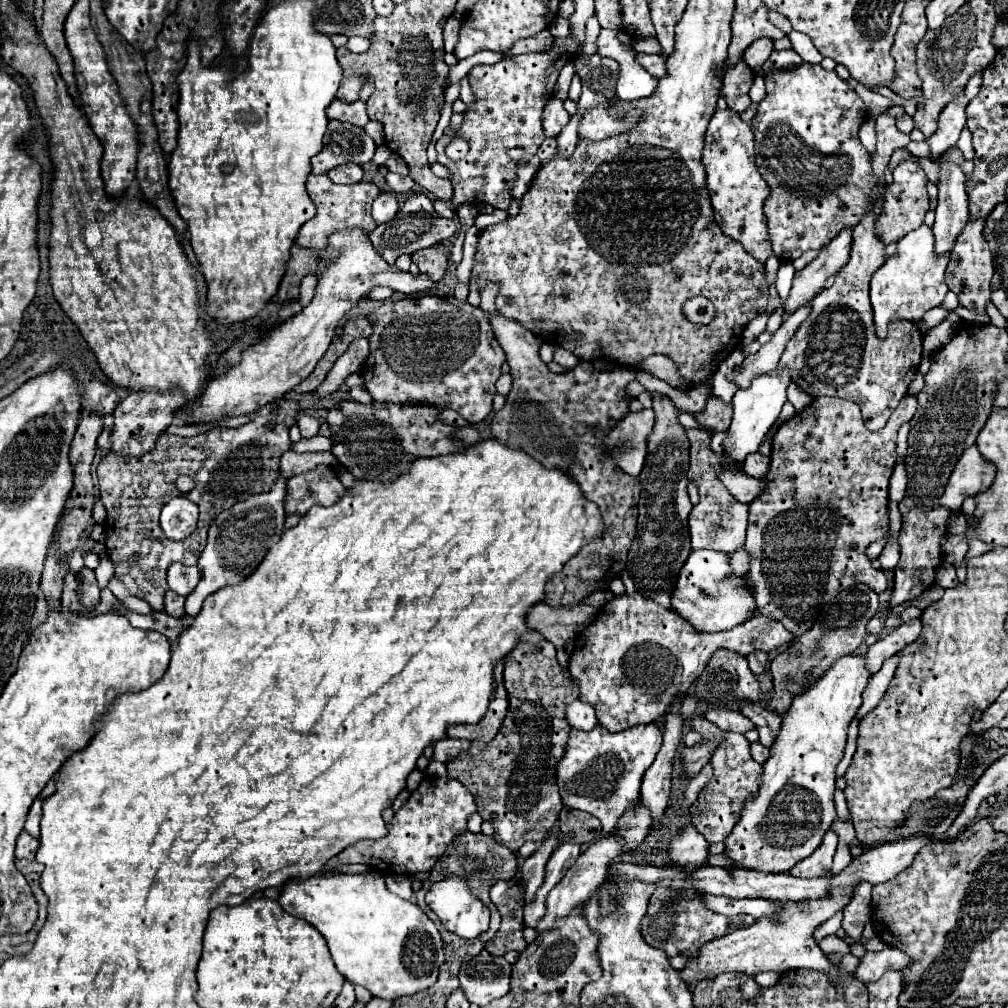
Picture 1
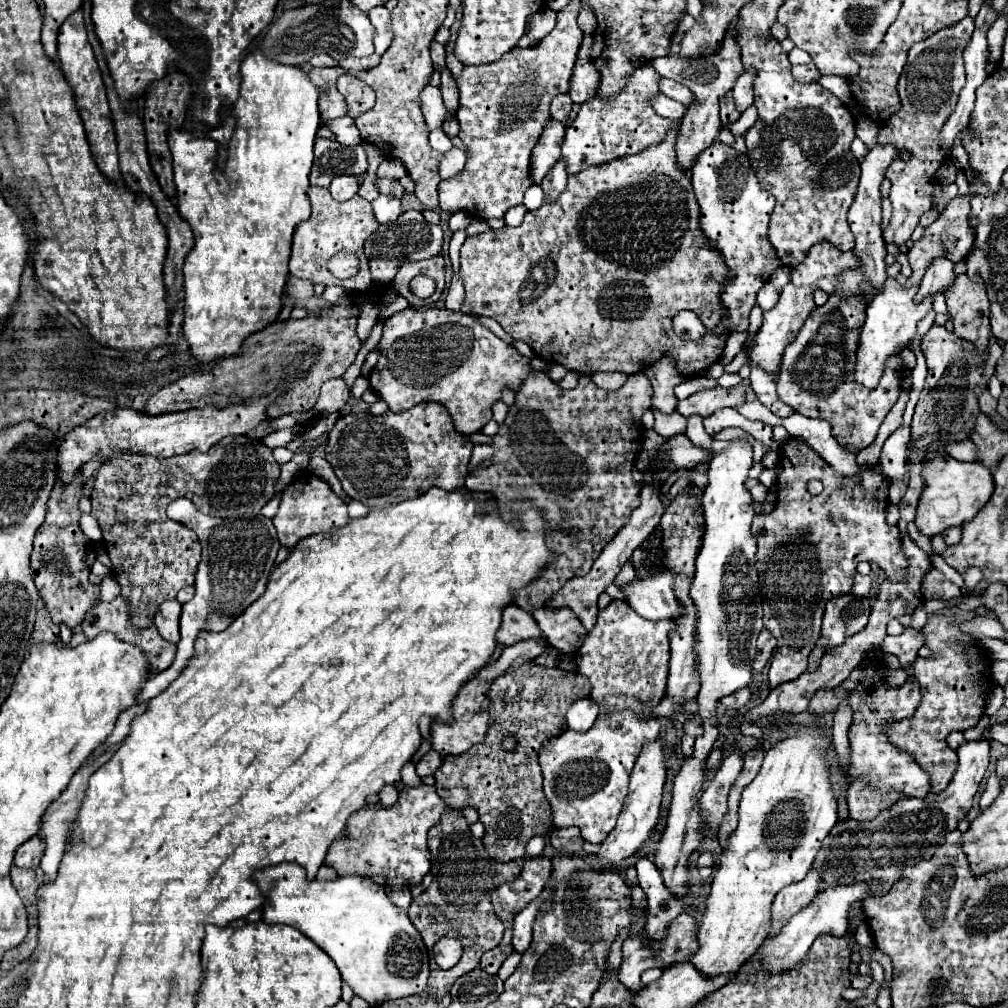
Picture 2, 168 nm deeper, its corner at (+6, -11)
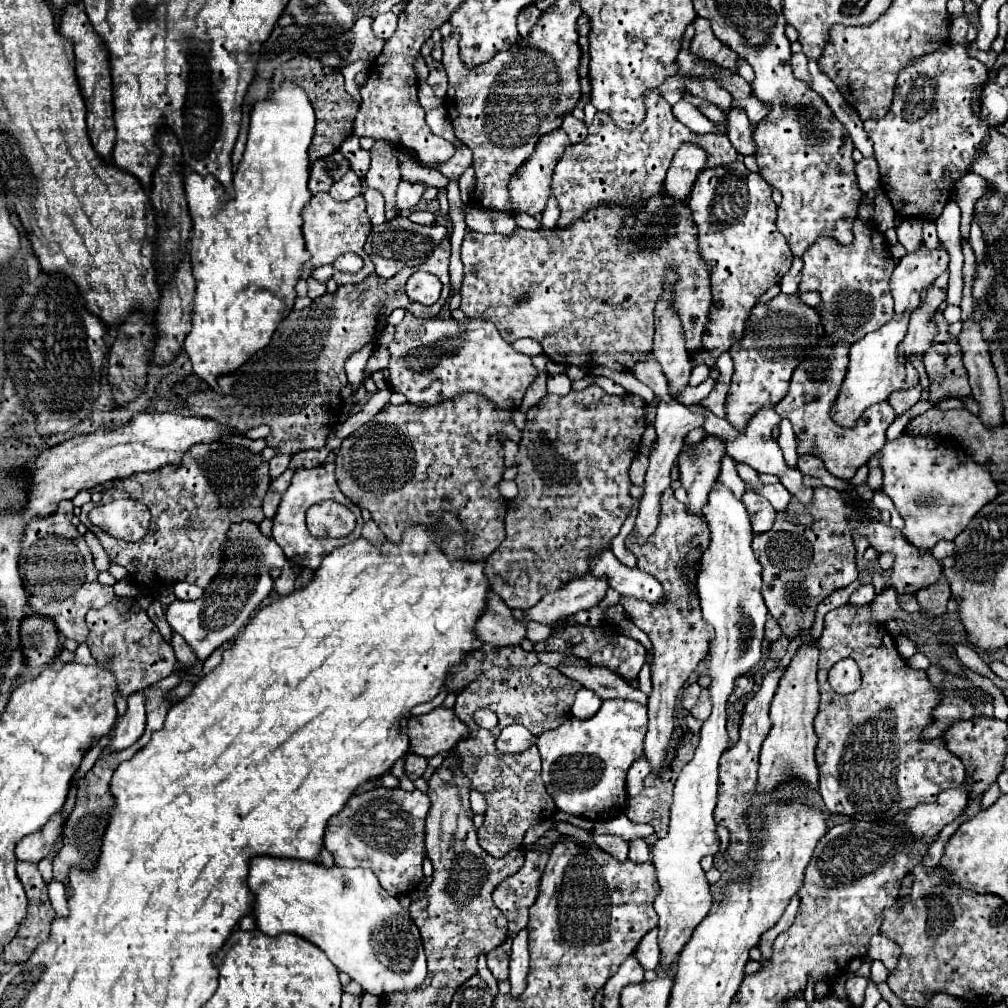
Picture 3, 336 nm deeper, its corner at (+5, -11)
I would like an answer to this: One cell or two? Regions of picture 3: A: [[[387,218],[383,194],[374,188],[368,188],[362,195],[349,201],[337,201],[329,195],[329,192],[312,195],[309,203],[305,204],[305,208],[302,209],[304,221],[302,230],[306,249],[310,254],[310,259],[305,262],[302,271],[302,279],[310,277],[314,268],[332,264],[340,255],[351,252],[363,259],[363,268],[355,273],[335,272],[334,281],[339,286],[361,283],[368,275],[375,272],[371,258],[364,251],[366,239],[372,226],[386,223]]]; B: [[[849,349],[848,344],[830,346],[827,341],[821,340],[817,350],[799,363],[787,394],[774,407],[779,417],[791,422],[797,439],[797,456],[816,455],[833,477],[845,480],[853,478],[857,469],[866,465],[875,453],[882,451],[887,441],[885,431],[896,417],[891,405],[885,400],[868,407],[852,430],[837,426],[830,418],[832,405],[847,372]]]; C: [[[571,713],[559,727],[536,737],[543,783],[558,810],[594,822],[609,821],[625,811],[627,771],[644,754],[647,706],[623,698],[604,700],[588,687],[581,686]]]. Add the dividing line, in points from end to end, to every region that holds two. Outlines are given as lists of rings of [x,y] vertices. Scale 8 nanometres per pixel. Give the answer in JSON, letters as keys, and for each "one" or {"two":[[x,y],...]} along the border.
{"A":{"two":[[362,195],[366,213],[372,225]]},"B":"one","C":{"two":[[604,700],[588,718],[572,716]]}}

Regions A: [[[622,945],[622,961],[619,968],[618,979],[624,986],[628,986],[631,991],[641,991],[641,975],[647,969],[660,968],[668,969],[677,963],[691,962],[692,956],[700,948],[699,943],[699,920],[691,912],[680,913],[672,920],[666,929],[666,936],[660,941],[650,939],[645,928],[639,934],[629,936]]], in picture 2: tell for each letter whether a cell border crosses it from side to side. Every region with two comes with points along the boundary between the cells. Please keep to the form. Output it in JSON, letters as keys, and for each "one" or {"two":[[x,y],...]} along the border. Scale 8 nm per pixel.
{"A":"one"}

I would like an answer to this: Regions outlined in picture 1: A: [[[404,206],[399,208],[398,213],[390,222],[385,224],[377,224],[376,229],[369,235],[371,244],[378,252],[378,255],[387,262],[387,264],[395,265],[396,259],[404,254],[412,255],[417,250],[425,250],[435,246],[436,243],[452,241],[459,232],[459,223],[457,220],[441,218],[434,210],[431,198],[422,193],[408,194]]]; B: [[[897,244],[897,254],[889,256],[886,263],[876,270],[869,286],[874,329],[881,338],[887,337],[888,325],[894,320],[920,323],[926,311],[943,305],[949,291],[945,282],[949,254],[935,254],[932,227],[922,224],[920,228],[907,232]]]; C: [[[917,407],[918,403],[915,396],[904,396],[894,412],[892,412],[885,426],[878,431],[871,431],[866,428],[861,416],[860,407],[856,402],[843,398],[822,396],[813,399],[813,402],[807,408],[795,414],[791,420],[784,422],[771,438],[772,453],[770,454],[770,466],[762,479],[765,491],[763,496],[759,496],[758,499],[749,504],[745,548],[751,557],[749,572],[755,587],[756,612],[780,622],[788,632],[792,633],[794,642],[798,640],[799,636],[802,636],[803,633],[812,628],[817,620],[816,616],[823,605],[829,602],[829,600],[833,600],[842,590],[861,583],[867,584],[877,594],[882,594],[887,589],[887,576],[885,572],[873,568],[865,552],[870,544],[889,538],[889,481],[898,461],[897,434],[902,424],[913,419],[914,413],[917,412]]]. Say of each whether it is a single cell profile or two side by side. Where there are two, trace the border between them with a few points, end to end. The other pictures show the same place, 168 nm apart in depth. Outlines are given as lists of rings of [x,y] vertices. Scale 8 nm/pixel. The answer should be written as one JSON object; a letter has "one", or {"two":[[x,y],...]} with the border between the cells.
{"A":"one","B":"one","C":"one"}

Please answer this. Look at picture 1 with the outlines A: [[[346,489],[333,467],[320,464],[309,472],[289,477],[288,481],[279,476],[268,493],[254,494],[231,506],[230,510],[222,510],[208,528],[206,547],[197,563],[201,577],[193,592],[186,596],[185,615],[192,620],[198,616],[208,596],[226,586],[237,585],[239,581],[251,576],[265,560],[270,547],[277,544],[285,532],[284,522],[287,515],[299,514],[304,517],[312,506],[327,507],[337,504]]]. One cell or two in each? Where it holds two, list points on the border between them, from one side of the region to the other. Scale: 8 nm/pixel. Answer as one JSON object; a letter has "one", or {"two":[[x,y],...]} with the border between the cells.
{"A":{"two":[[287,481],[284,497],[284,511],[287,514]]}}

